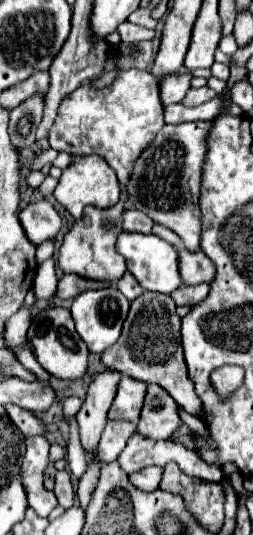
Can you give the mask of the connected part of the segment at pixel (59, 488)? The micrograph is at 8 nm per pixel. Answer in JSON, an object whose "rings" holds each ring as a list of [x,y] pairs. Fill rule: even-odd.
{"rings":[[[65,470],[55,474],[55,488],[53,488],[53,492],[57,496],[59,506],[63,506],[63,508],[71,508],[73,506],[75,492],[73,492],[73,486],[71,486],[71,478],[69,478],[69,474]]]}

